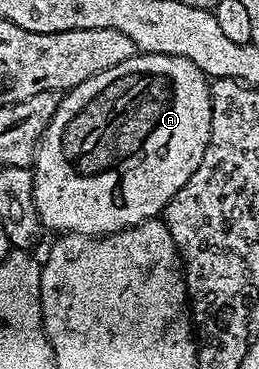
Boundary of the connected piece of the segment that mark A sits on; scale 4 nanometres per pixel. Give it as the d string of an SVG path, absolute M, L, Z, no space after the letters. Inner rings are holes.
M136 53L135 57L125 60L121 64L117 64L117 68L109 68L105 72L97 72L97 76L93 76L89 80L85 80L81 84L77 84L73 89L66 91L60 97L57 112L53 112L53 116L49 120L49 124L45 128L45 132L39 141L39 147L35 150L35 160L31 176L33 178L33 200L35 207L39 213L39 220L43 223L48 231L59 230L63 236L82 236L85 238L102 238L104 234L116 234L122 230L128 230L131 226L139 226L143 222L148 222L150 218L159 218L164 213L169 204L169 200L173 200L173 196L177 196L177 192L181 192L181 188L185 188L185 184L189 180L189 176L193 176L193 172L197 172L197 164L201 164L201 156L205 156L205 148L209 144L209 136L211 135L211 82L207 75L201 72L201 68L197 68L197 64L193 64L193 60L185 60L181 56L169 56L168 54L144 54Z

